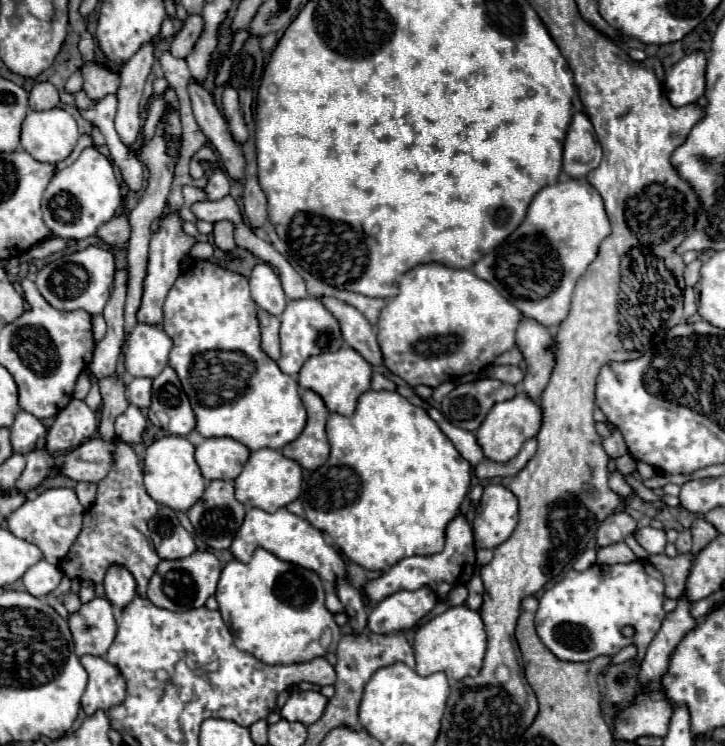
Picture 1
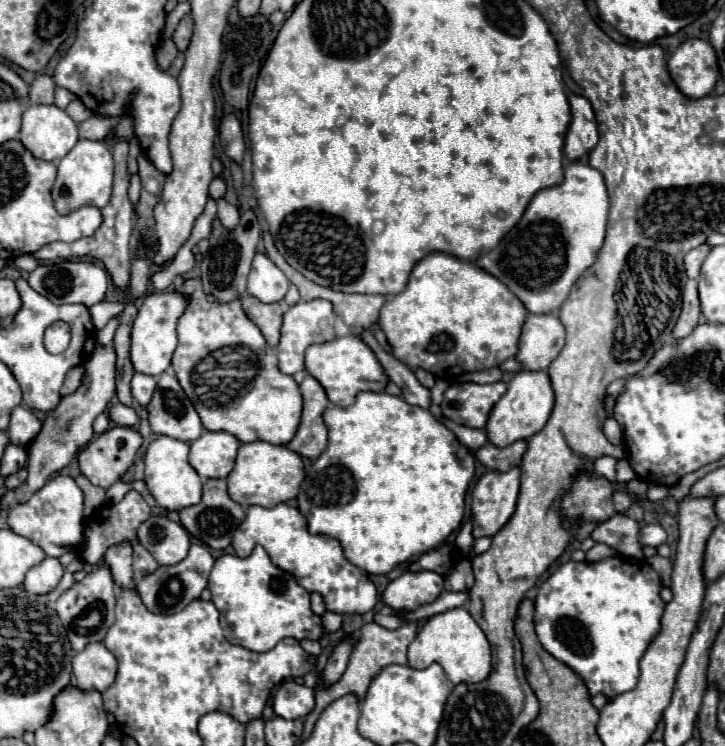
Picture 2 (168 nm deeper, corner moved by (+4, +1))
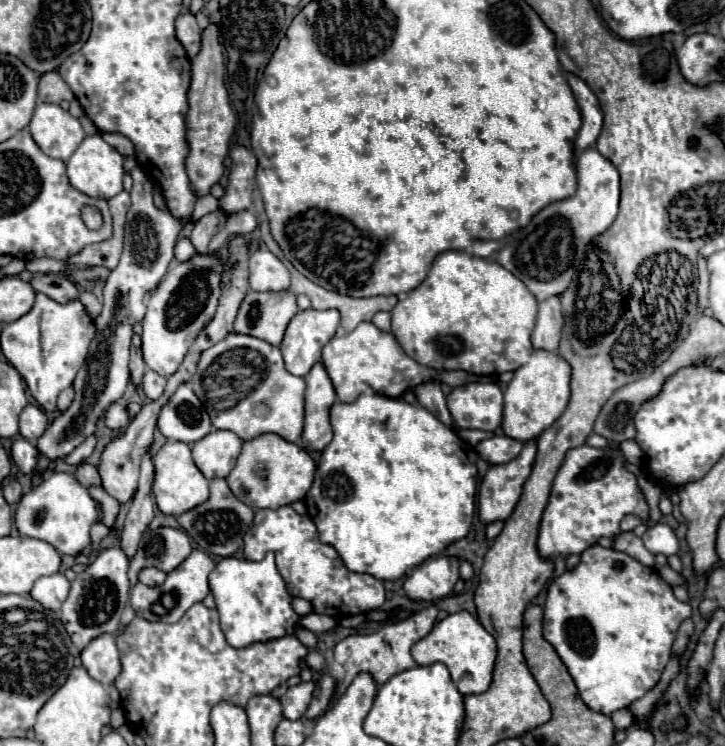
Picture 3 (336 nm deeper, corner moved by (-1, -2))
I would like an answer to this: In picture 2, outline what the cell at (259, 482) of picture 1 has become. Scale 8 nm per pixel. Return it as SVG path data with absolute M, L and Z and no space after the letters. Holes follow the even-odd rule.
M265 441L243 443L237 453L237 461L233 471L227 477L229 497L239 505L261 505L261 507L275 507L289 499L295 499L305 477L303 459L295 451L289 451L285 445L273 445Z

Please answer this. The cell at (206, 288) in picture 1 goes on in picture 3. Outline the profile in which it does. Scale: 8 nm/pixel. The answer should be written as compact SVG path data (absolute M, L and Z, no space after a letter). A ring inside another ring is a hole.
M230 332L222 342L200 354L190 386L206 406L216 430L230 430L242 440L278 434L288 442L300 442L306 384L300 376L294 376L284 368L278 346L248 334Z

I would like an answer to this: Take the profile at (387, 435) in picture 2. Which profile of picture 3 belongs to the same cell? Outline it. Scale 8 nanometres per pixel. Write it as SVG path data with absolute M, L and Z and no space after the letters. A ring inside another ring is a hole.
M362 394L352 404L342 404L342 402L334 404L330 408L330 422L334 428L334 438L322 452L322 458L320 458L320 464L318 464L318 470L314 476L314 484L304 498L304 504L308 508L308 516L314 520L316 528L320 532L320 540L326 544L332 544L338 550L338 554L348 570L364 572L378 580L398 580L408 570L416 568L430 556L438 556L452 542L462 540L468 534L468 530L472 526L472 518L474 518L474 508L476 508L476 474L478 474L476 460L478 460L478 454L476 454L474 446L460 440L430 410L426 410L420 404L408 404L406 400L400 400L400 398L388 398L382 394Z

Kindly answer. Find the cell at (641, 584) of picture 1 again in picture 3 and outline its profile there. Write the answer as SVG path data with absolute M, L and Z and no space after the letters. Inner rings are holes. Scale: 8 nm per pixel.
M590 546L582 552L580 562L572 570L566 570L550 584L544 606L544 638L566 664L584 704L594 712L610 714L626 708L656 686L670 660L678 626L690 618L690 614L690 604L676 600L672 588L654 568L642 566L638 560L612 548Z

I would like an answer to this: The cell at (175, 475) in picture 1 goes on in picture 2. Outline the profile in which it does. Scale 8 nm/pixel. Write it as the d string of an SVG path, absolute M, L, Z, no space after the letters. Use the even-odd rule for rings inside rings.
M157 437L149 443L145 453L145 483L149 493L155 497L159 507L163 509L183 509L189 505L197 505L201 501L201 479L197 471L187 461L189 445L185 441L173 437Z

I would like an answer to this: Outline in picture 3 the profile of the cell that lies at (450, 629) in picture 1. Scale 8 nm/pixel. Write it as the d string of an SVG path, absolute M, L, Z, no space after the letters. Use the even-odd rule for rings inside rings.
M462 610L440 620L432 632L412 646L412 658L418 666L442 662L448 666L452 682L460 694L482 694L490 686L496 664L496 640L470 612Z

